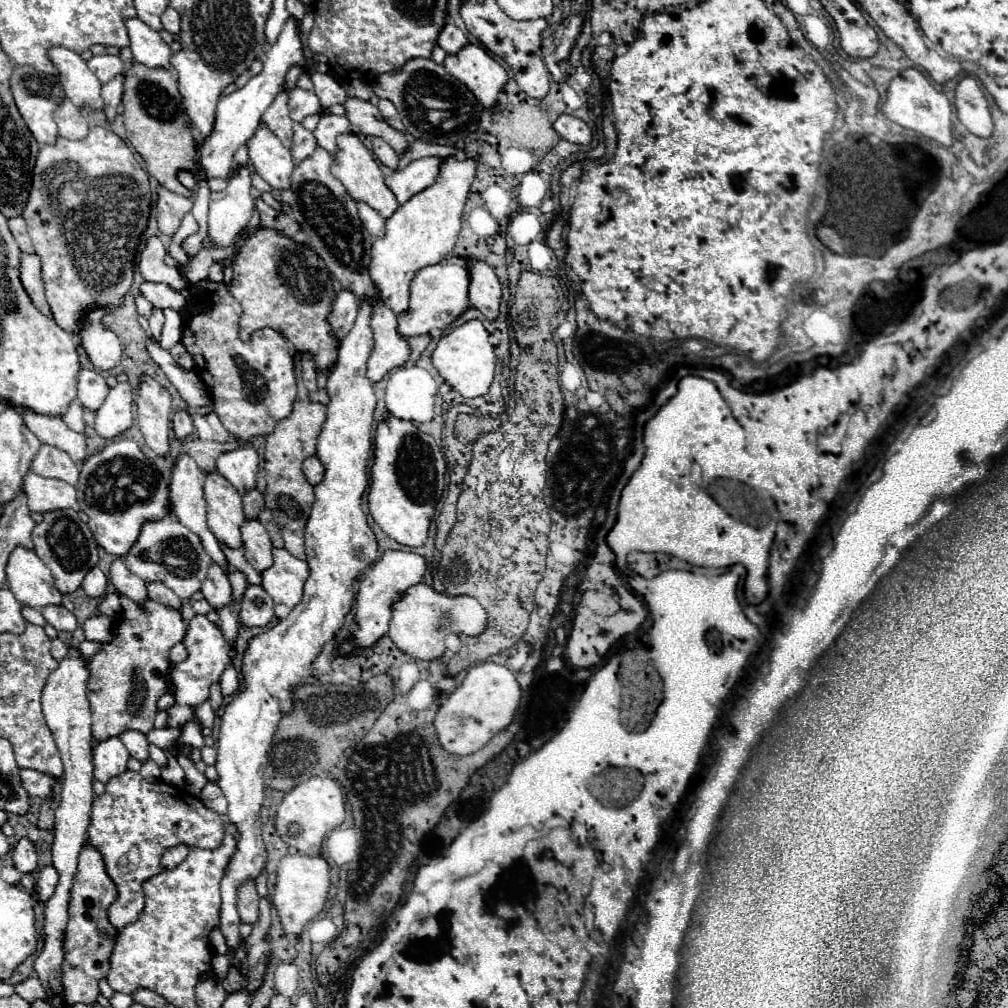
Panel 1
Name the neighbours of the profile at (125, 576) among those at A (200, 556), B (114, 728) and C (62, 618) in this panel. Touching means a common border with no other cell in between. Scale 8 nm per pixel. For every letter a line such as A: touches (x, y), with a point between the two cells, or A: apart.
A: touches (132, 571)
B: touches (132, 599)
C: apart

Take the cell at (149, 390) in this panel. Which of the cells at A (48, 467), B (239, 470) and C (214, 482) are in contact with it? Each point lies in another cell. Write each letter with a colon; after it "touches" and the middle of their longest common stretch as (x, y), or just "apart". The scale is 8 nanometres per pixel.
A: apart
B: apart
C: apart

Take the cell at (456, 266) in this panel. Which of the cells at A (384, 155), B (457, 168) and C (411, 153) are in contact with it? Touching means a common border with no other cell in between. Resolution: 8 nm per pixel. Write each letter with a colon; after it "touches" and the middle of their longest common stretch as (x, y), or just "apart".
A: apart
B: touches (410, 284)
C: apart

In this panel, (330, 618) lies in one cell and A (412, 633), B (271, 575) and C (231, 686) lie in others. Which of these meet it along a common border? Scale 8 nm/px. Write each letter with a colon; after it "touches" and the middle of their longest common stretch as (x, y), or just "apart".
A: apart
B: touches (303, 583)
C: touches (239, 688)

